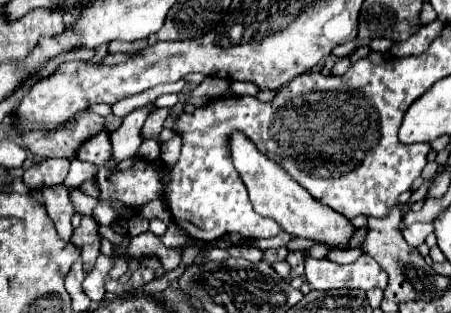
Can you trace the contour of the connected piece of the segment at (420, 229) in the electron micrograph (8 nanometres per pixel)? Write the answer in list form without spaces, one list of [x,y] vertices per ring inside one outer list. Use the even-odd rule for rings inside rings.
[[[414,223],[410,225],[406,231],[404,231],[404,239],[412,245],[412,247],[418,247],[424,243],[424,239],[428,237],[428,233],[434,231],[434,225],[432,223]]]

